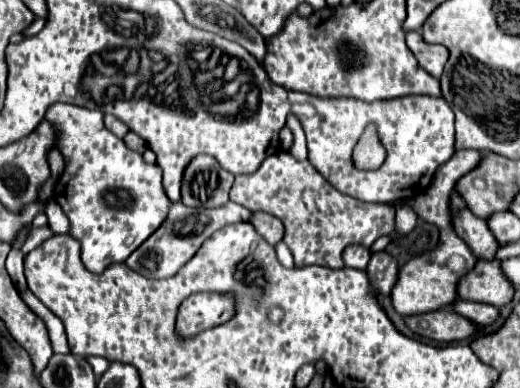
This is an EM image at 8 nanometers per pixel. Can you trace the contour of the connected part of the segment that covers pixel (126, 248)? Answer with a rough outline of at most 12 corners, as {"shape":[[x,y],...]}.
{"shape":[[52,104],[54,200],[100,274],[168,218],[158,164]]}

